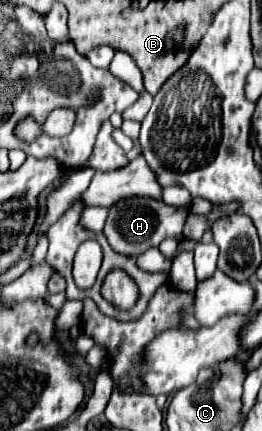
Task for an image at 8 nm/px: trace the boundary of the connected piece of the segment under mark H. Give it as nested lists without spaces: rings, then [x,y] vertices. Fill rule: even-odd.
[[[130,197],[130,199],[120,199],[116,205],[110,207],[108,211],[108,219],[104,225],[104,235],[110,243],[110,247],[122,255],[130,255],[136,257],[144,251],[148,251],[150,247],[158,247],[164,239],[168,237],[178,237],[182,233],[184,227],[184,219],[186,219],[186,211],[184,207],[172,207],[162,203],[160,199],[152,199],[152,197]]]

